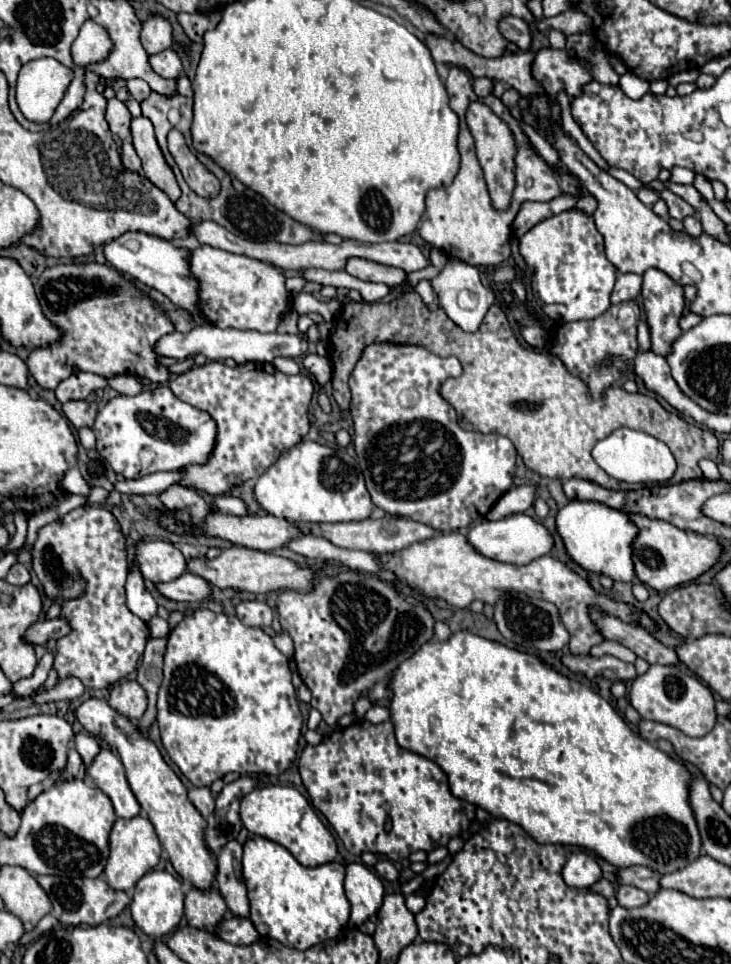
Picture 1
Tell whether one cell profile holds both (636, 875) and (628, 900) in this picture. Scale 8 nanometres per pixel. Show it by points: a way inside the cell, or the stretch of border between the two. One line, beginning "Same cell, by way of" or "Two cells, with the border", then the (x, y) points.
Two cells, with the border (618, 883), (636, 886), (637, 888), (643, 889), (645, 892), (647, 892), (647, 894), (650, 895)

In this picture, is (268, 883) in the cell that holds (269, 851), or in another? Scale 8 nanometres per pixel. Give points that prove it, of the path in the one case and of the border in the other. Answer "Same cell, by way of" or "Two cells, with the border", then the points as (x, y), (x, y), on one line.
Same cell, by way of (275, 868)

